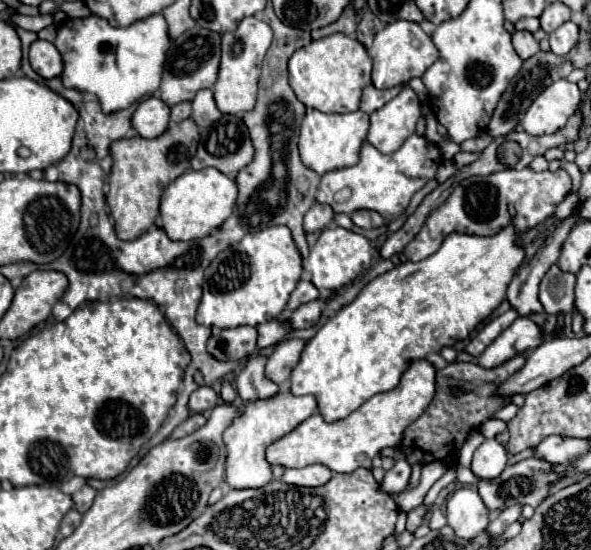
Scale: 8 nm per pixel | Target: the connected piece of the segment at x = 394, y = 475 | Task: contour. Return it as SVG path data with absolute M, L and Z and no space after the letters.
M396 449L394 467L384 475L382 491L390 493L390 495L402 493L410 483L410 475L412 475L412 467L410 467L408 459L404 459L404 455L400 455L400 449Z

